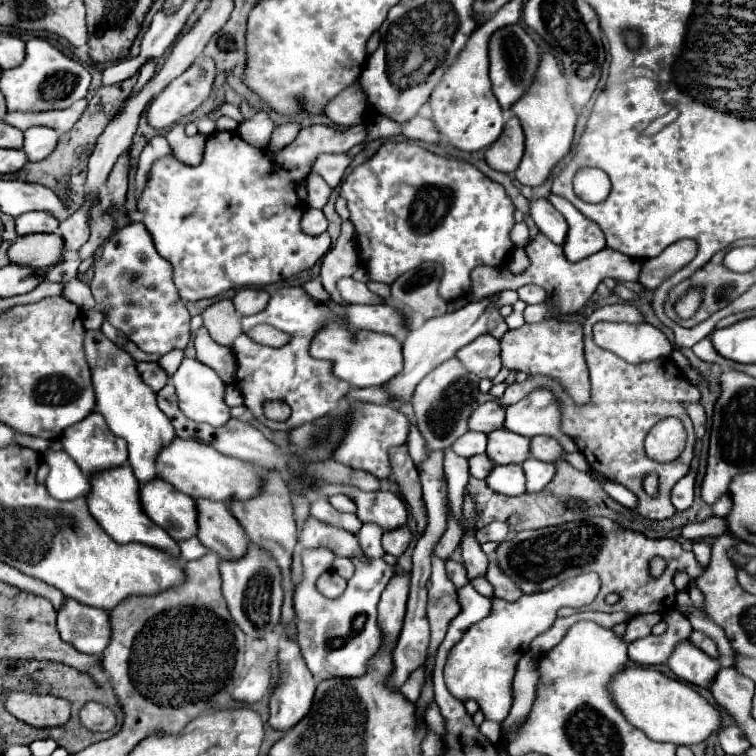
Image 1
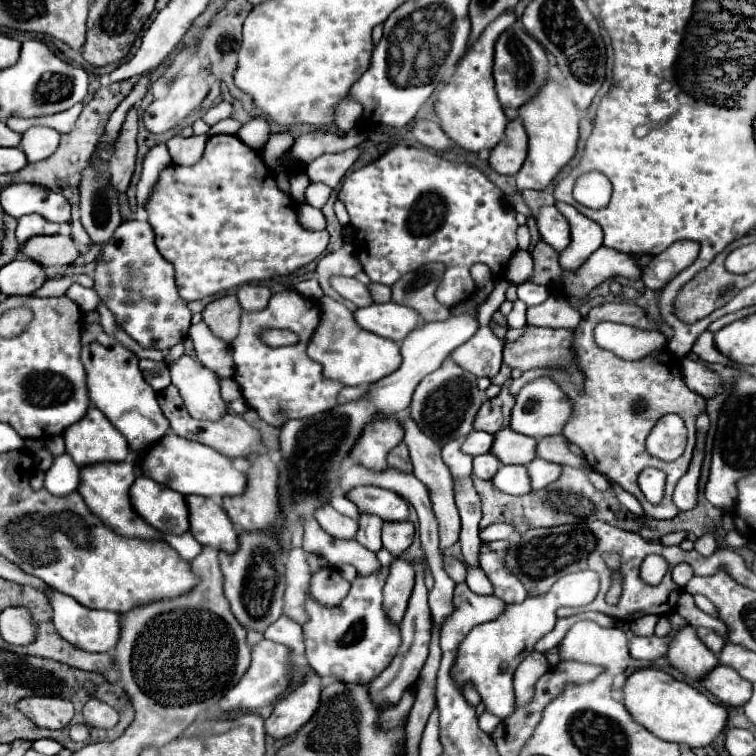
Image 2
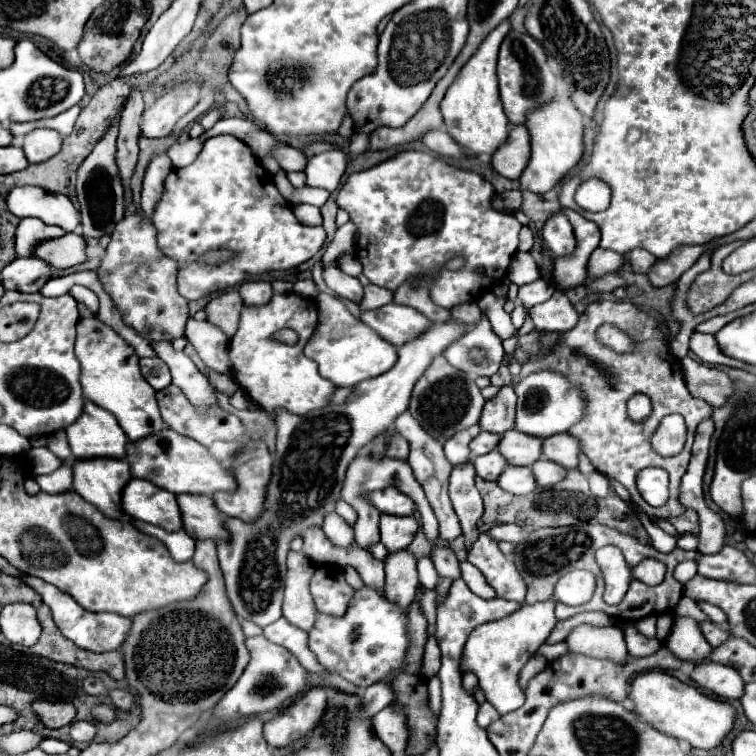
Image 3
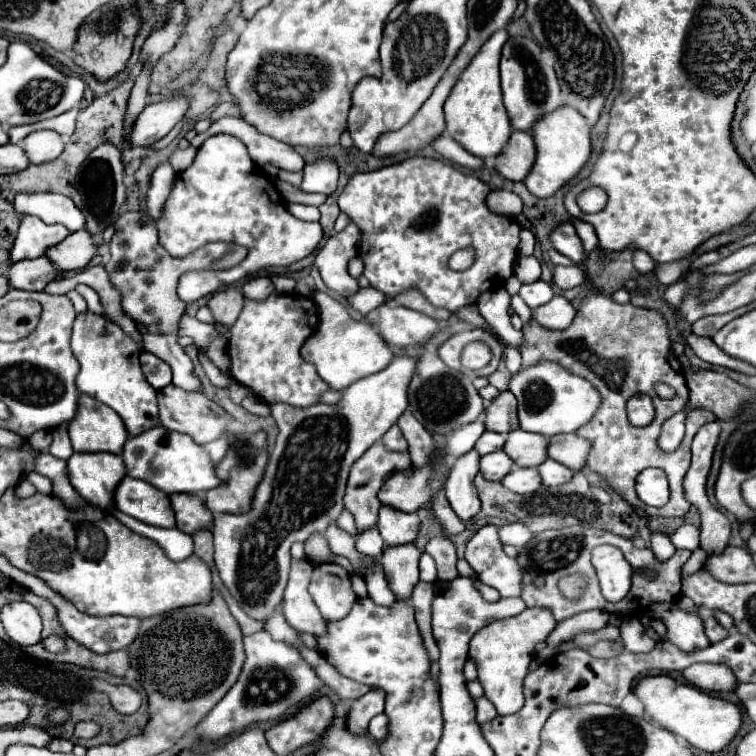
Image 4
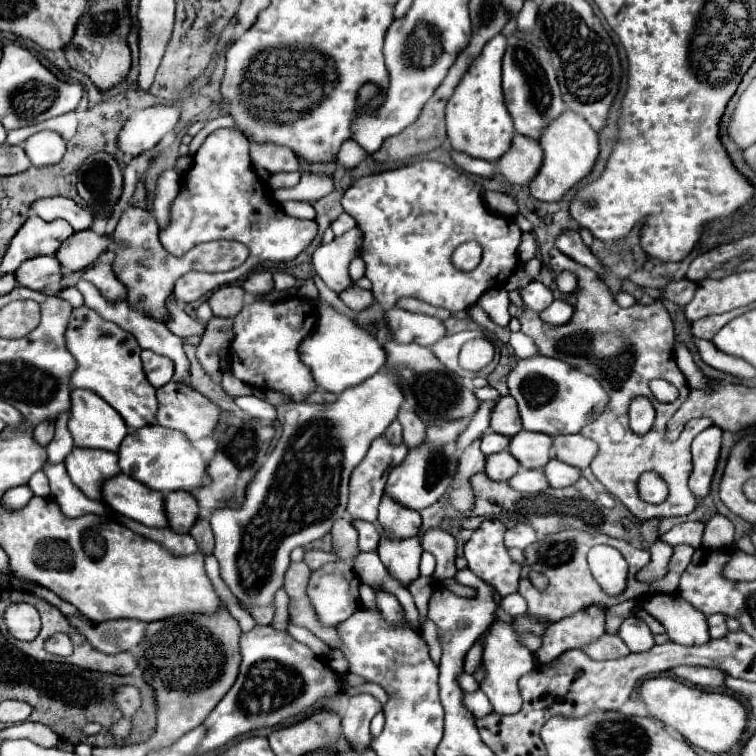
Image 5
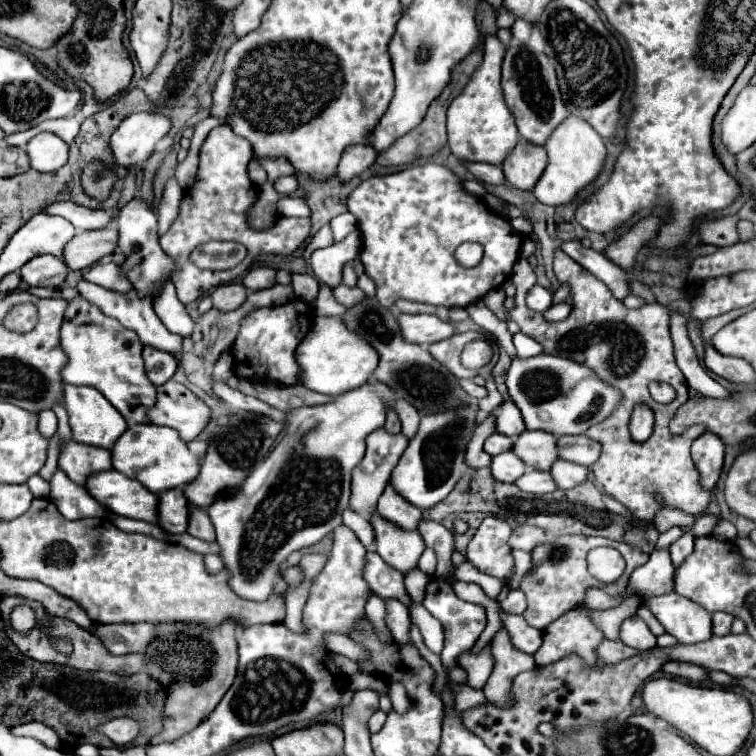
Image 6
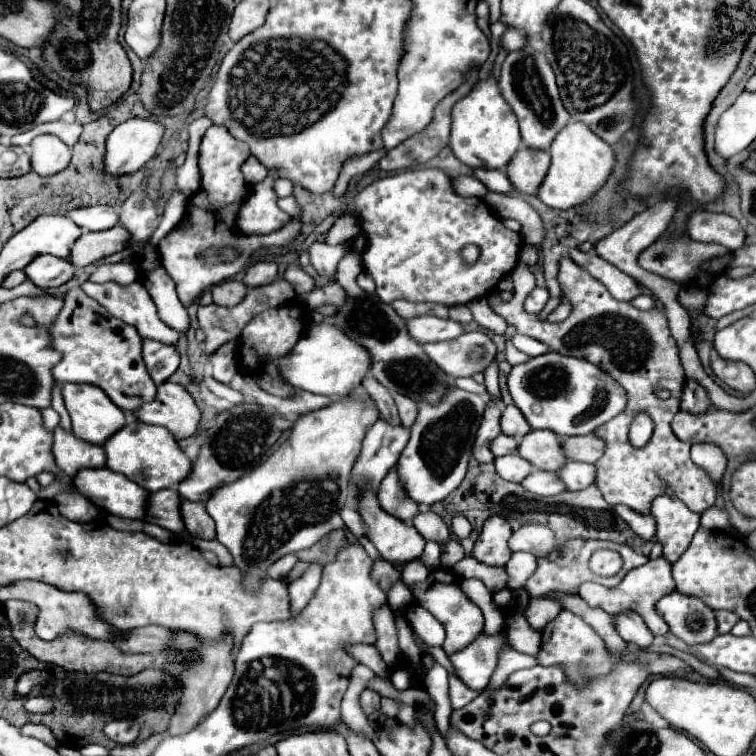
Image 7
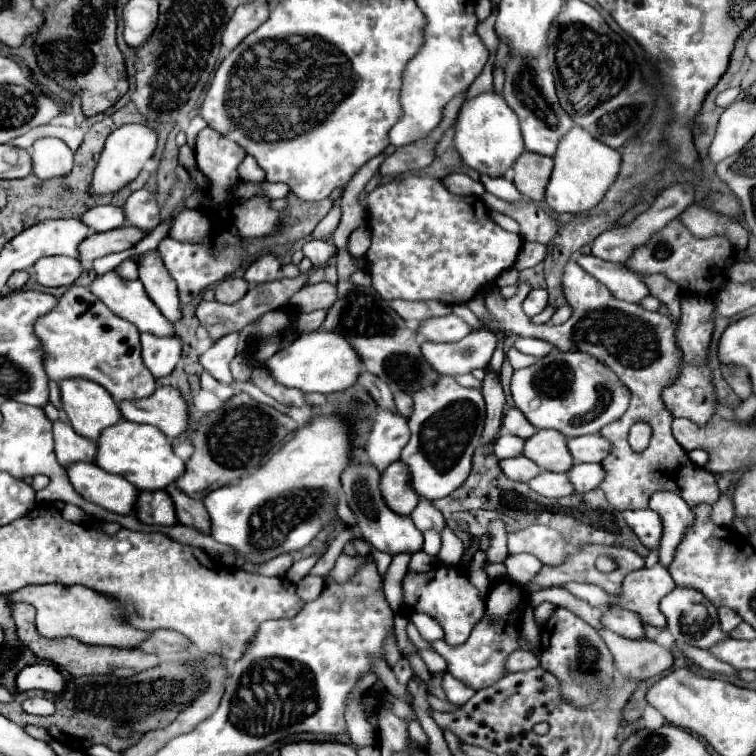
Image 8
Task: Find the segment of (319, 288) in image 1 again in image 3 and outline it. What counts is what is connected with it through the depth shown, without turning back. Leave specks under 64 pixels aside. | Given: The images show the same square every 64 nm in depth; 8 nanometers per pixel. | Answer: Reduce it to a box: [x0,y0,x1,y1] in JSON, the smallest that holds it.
[293,279,319,299]

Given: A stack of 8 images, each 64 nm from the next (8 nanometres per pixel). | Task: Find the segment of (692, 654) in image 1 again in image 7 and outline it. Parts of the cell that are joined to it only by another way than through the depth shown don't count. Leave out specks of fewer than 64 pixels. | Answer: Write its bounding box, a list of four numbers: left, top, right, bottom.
[656,590,718,646]

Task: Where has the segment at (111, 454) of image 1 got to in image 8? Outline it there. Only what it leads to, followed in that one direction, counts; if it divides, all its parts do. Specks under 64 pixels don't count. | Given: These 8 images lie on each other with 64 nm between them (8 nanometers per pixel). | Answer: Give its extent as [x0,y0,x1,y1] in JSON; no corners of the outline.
[60,380,122,440]

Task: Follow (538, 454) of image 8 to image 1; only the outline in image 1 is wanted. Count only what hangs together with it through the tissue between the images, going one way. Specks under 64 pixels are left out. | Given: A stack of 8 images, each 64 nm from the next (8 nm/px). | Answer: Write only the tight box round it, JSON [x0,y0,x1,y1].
[486,428,530,464]

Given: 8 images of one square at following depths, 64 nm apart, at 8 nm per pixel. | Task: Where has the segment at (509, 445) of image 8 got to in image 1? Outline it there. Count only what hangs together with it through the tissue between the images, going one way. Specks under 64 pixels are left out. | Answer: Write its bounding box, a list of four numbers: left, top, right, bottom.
[450,432,486,458]

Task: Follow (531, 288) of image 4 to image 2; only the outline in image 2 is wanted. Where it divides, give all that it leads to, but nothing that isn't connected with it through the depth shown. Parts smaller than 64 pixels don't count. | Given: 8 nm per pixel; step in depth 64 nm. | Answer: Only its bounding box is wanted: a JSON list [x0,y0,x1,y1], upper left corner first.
[518,282,550,306]

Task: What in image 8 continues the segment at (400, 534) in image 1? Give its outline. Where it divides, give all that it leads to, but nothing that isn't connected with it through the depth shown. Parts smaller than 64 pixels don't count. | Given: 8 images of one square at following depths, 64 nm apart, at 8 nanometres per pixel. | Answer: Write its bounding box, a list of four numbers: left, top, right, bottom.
[380,460,418,516]

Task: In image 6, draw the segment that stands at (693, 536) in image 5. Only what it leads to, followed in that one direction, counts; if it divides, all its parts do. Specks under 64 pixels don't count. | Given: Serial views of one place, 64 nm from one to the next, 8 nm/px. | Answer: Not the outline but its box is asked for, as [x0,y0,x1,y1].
[658,516,718,548]

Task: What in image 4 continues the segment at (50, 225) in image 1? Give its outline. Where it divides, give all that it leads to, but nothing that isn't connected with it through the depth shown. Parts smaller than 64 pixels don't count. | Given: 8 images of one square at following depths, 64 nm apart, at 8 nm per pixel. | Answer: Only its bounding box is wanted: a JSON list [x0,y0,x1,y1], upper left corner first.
[12,216,70,262]

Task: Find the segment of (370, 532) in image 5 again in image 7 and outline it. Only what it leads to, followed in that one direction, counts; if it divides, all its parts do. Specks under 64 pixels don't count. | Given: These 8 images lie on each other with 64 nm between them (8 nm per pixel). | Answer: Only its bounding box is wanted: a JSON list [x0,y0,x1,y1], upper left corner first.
[340,508,366,538]

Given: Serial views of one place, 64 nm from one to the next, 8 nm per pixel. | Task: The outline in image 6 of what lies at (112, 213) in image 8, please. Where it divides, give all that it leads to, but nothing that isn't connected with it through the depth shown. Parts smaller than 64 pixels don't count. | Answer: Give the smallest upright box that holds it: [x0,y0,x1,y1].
[42,202,110,232]

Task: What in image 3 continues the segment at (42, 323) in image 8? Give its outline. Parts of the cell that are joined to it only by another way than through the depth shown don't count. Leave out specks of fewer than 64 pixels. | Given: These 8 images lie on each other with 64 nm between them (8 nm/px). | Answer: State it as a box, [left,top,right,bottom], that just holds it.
[76,318,164,442]

